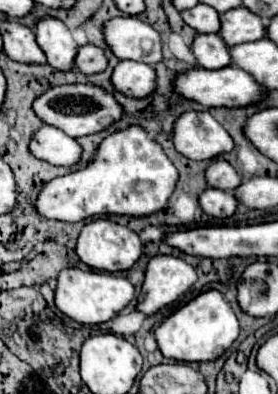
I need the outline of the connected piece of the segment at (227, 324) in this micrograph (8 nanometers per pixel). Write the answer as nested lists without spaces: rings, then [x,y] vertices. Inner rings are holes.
[[[207,290],[189,300],[183,308],[173,312],[157,330],[155,338],[165,358],[177,362],[217,360],[239,336],[239,320],[219,290]]]

